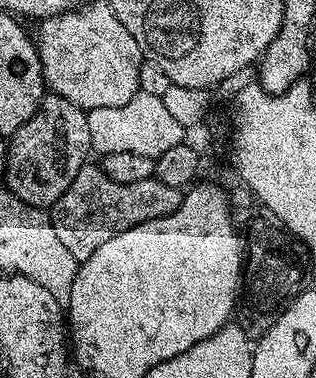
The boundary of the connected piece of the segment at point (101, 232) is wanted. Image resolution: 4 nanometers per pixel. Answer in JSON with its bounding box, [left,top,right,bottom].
[52,164,183,264]

